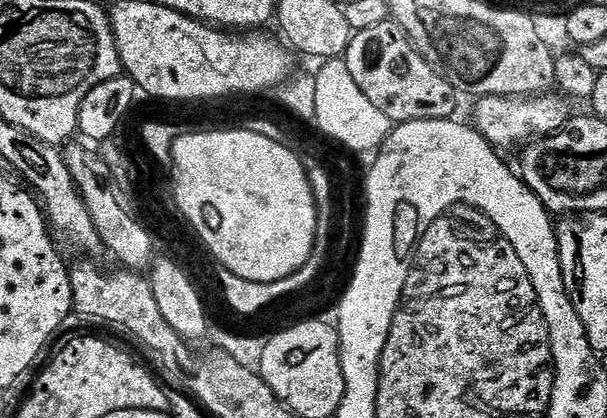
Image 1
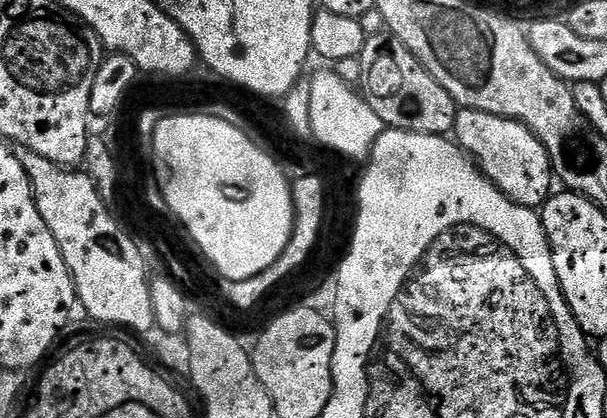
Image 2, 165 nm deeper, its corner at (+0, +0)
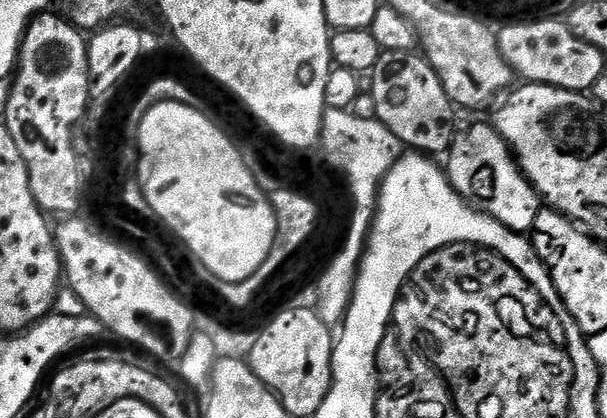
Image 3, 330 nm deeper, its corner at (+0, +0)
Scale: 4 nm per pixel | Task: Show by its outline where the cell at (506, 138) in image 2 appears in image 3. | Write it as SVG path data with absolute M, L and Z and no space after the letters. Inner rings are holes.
M491 123L472 124L465 132L457 131L452 146L446 153L446 159L448 159L446 171L452 188L464 197L476 211L493 216L495 220L502 222L502 226L506 226L512 232L531 233L534 218L538 218L538 214L542 210L541 198L536 192L536 187L525 178L511 148L508 147L508 143L502 139Z

